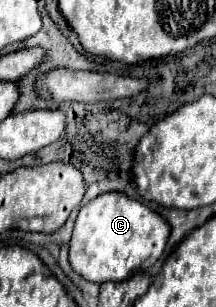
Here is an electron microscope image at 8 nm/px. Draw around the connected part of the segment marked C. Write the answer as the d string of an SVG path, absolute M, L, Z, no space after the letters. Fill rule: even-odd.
M105 192L79 210L69 242L69 262L89 282L119 282L151 268L163 254L169 234L171 226L161 214L125 192Z

